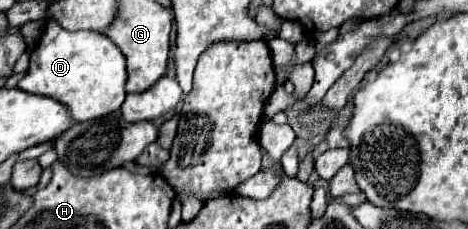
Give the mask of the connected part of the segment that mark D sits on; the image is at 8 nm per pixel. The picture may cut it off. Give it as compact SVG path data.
M48 20L46 30L30 56L30 70L18 82L24 92L50 96L66 104L76 122L118 112L126 100L126 58L110 38L100 32L68 32Z

